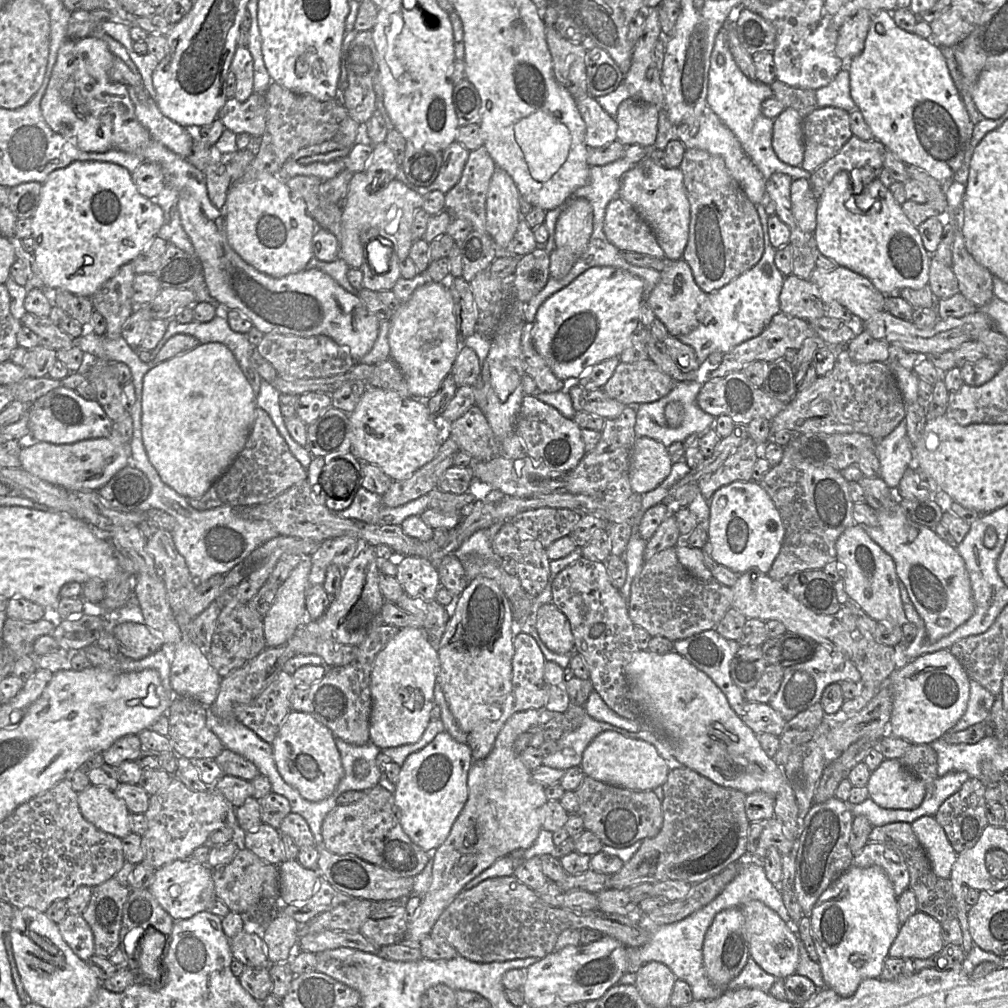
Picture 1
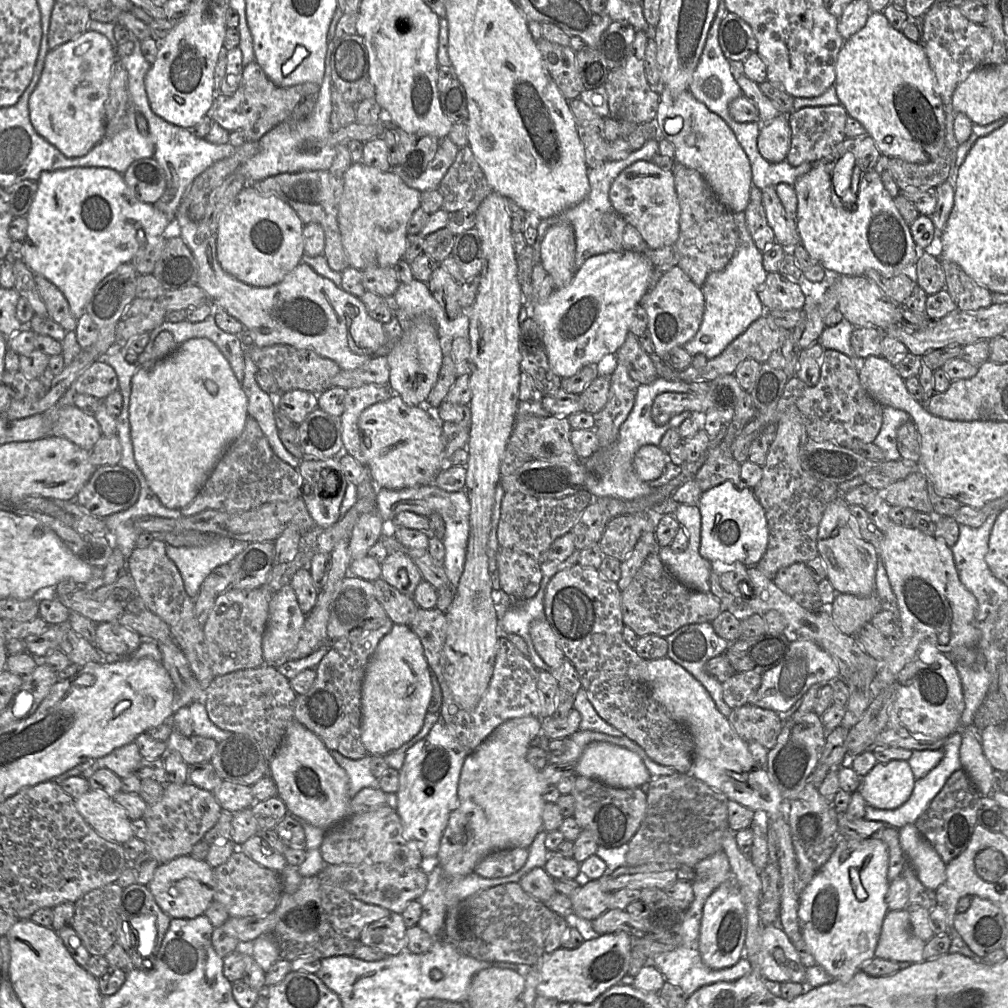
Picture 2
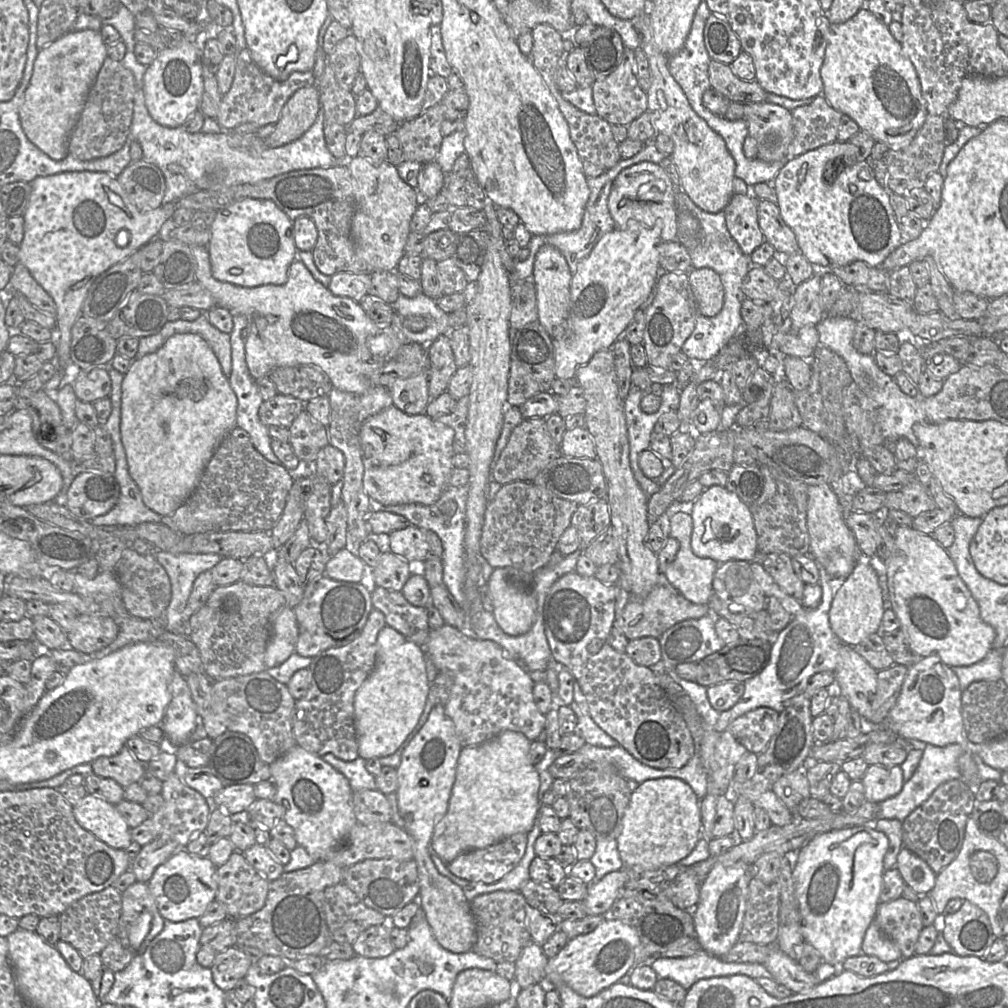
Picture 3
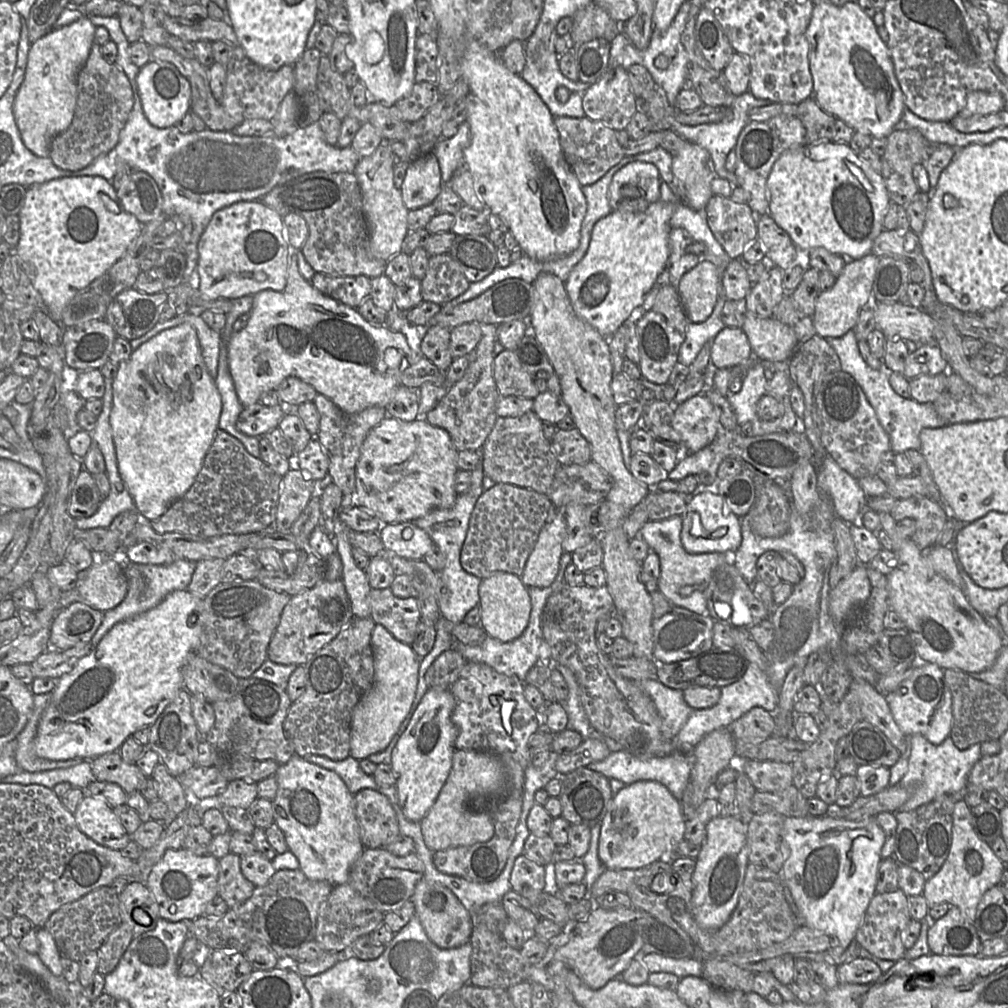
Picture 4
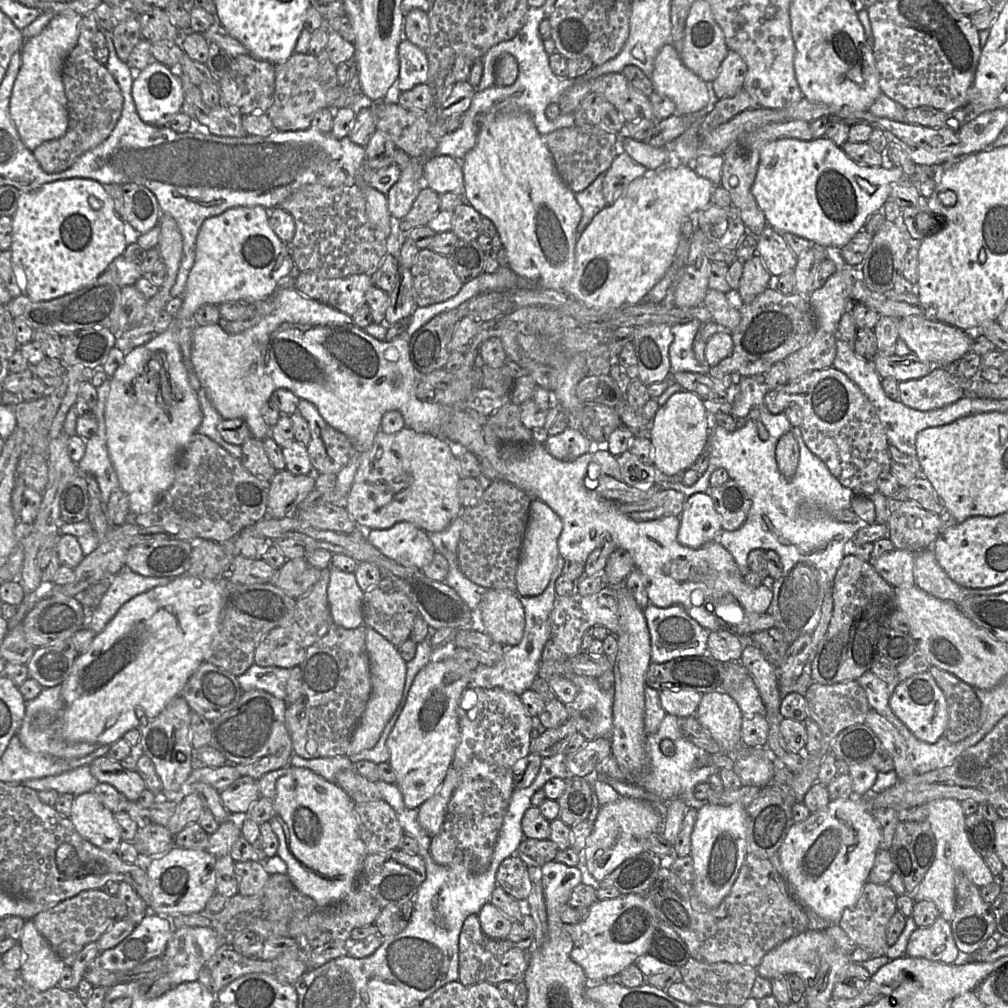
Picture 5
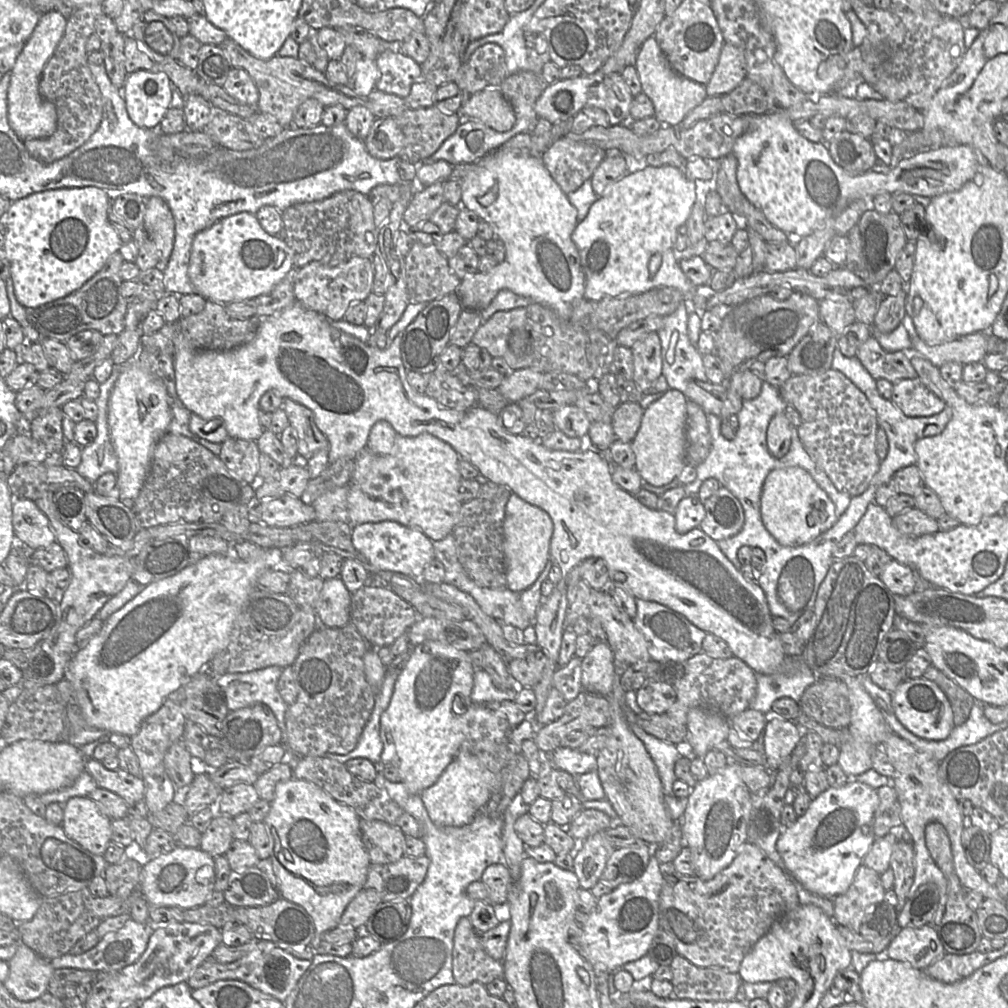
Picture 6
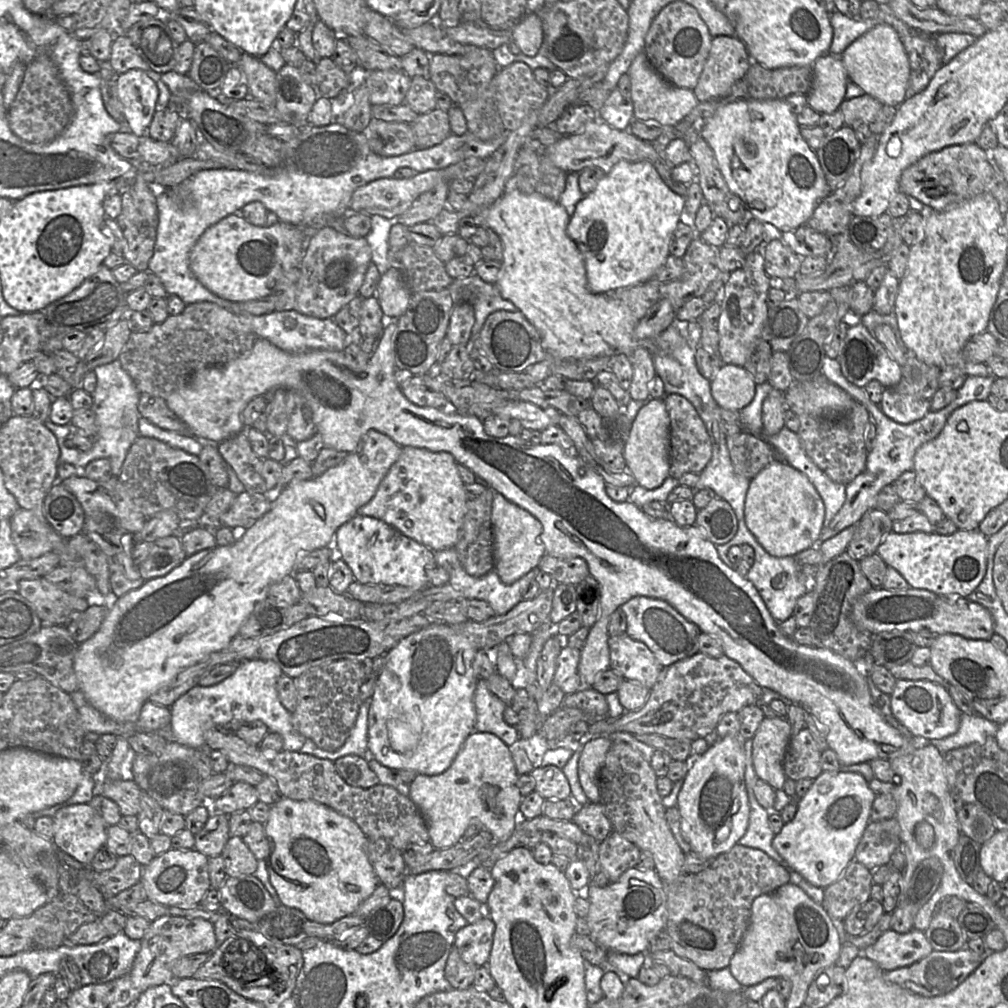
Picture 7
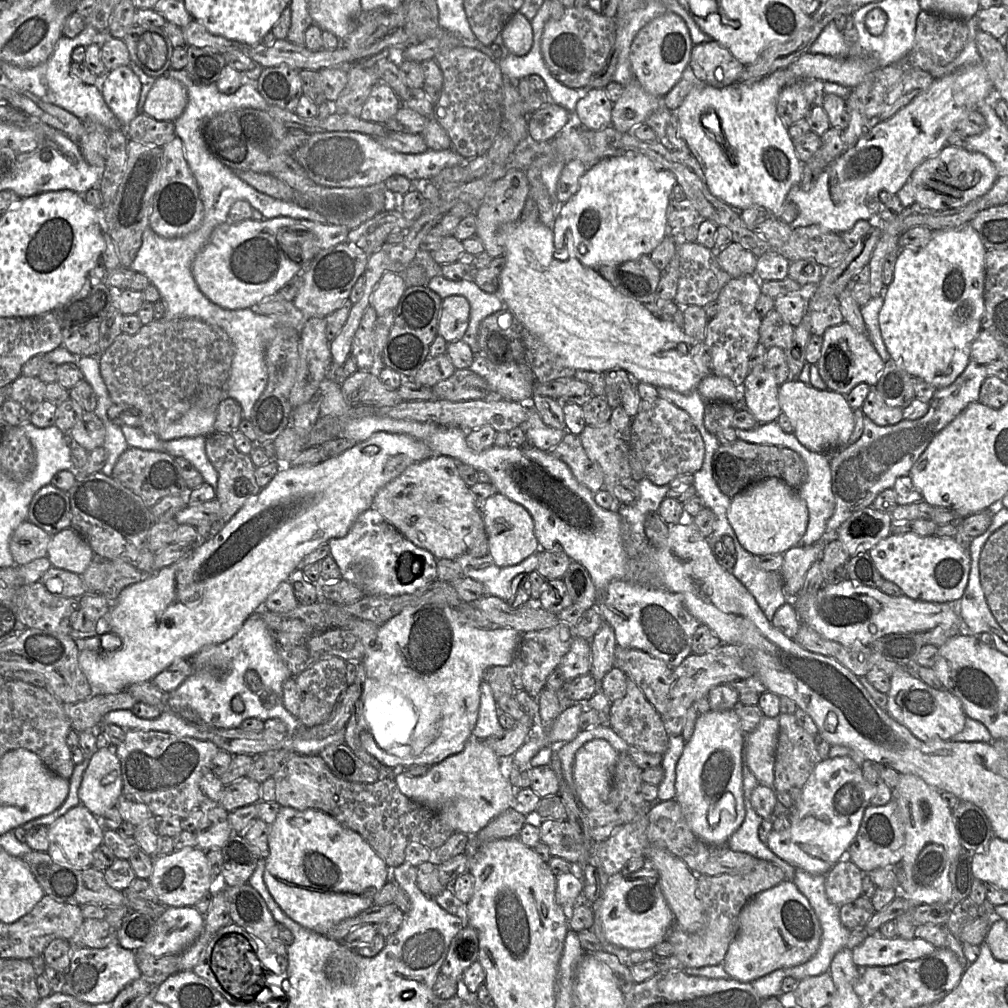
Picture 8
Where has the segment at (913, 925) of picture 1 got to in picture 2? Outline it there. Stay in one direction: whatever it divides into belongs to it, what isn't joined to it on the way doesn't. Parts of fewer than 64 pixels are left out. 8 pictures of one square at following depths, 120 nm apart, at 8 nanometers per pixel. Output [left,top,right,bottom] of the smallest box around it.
[875,908,925,963]

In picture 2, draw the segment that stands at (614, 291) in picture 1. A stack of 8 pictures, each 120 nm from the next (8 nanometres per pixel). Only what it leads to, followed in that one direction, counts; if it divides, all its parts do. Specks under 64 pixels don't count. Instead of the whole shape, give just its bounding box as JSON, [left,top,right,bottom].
[533,250,655,379]

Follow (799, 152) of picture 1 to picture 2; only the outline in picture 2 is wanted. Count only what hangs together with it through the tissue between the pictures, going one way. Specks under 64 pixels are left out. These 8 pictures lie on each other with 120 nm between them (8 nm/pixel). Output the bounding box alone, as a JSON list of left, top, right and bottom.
[757,114,791,162]

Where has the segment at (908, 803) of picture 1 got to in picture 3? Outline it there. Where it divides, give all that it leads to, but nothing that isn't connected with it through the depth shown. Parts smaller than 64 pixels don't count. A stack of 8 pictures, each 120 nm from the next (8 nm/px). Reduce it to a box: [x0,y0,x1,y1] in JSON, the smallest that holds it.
[861,765,905,804]

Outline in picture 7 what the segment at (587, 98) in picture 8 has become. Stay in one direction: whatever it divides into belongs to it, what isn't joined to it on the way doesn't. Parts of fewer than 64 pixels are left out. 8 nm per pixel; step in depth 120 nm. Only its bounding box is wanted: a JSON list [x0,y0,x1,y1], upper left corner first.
[598,89,634,131]

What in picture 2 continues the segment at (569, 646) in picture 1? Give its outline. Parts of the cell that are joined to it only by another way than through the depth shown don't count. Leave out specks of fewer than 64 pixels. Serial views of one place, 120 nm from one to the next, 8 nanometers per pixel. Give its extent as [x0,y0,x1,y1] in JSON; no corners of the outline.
[530,620,566,673]

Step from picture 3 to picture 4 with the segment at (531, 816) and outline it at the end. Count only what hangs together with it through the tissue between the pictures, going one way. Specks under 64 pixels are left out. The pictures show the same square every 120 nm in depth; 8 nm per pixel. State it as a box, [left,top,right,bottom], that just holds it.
[420,749,507,852]

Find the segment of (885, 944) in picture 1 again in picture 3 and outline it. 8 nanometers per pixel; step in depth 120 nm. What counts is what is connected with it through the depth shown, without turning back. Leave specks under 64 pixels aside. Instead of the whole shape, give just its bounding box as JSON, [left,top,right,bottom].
[792,824,888,968]

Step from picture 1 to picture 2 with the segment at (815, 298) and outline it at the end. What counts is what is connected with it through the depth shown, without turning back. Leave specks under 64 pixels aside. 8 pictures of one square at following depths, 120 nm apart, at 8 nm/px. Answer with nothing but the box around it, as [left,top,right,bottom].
[758,272,811,310]

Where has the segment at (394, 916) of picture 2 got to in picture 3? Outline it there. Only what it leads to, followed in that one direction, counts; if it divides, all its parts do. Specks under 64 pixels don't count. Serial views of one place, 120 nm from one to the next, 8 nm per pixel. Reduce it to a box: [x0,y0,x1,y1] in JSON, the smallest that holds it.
[352,920,396,958]

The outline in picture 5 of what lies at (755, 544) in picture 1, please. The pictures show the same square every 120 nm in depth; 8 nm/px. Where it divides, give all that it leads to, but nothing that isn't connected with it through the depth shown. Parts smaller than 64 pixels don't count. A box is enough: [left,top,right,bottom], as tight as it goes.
[677,493,723,549]

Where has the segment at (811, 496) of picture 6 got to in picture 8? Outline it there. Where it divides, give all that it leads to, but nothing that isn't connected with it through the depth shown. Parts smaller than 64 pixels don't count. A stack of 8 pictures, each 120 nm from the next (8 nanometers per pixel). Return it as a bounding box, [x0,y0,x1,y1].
[727,477,808,555]

